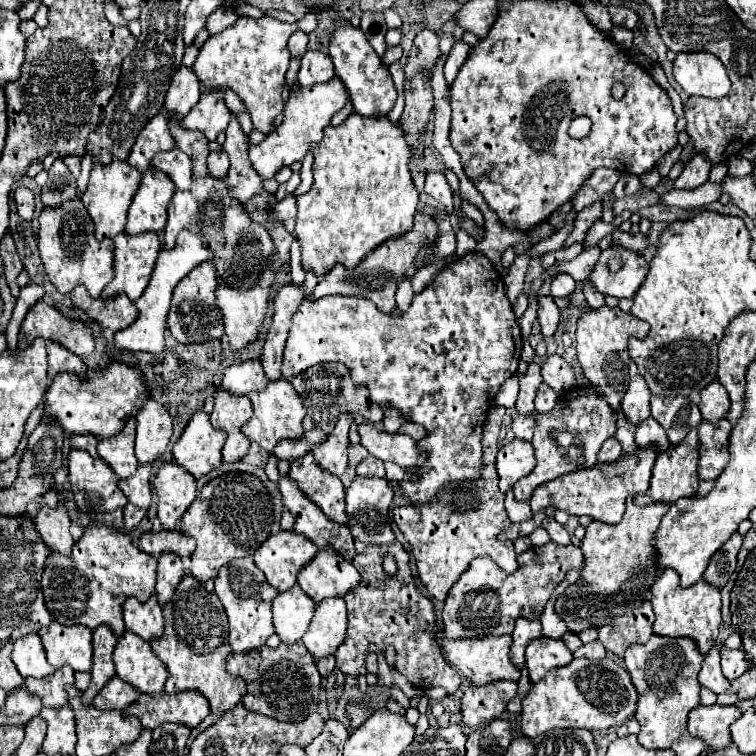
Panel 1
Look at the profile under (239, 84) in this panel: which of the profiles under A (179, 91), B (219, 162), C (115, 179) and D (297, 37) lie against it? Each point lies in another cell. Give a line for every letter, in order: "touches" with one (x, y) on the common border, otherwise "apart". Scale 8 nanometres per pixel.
A: touches (196, 75)
B: apart
C: apart
D: touches (287, 41)

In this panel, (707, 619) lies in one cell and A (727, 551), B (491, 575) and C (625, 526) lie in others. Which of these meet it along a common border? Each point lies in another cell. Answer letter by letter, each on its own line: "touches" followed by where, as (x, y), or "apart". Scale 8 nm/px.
A: touches (710, 584)
B: apart
C: touches (653, 583)

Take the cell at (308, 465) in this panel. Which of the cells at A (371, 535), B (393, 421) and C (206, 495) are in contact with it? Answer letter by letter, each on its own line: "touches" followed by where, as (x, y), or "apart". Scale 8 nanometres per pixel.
A: touches (345, 507)
B: apart
C: apart

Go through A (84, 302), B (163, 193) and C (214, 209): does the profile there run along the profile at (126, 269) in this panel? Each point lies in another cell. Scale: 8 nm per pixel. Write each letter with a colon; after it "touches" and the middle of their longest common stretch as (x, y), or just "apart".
A: touches (118, 294)
B: touches (140, 232)
C: touches (150, 276)

